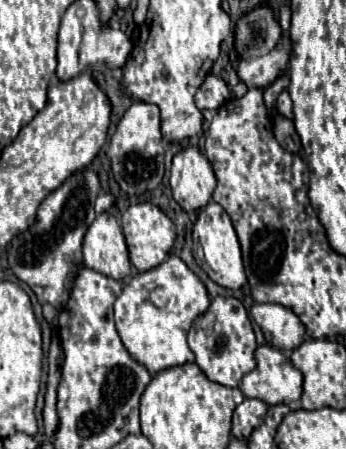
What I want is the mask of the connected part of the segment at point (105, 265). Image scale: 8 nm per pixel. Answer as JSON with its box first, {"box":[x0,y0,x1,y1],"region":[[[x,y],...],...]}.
{"box":[83,214,131,280],"region":[[[99,214],[87,230],[83,240],[83,262],[87,268],[115,280],[125,280],[131,274],[125,236],[111,214]]]}

